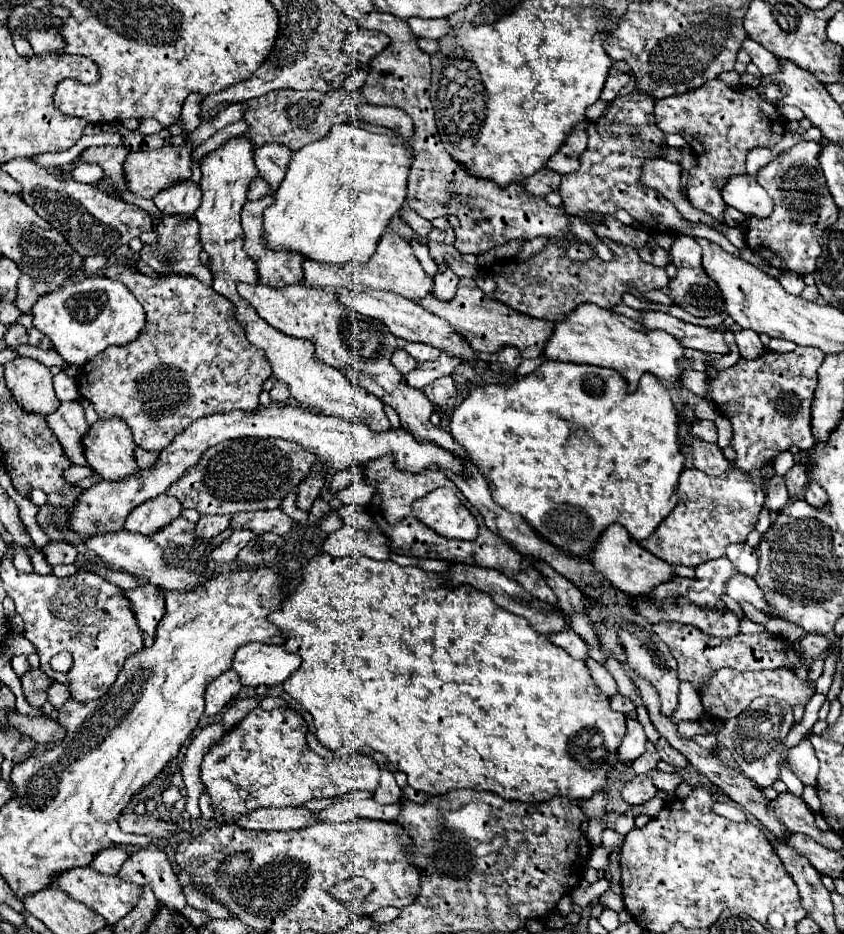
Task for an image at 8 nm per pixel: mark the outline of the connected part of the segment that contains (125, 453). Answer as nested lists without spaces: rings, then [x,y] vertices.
[[[101,417],[101,419],[97,419],[83,437],[83,449],[85,449],[87,463],[95,469],[95,473],[99,473],[107,481],[121,479],[121,477],[133,475],[133,471],[135,473],[139,471],[137,463],[133,461],[135,447],[137,445],[131,437],[131,431],[121,417]]]

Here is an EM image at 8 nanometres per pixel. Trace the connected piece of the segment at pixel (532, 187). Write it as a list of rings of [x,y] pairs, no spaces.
[[[541,167],[533,177],[525,179],[525,187],[529,193],[533,195],[547,195],[551,191],[557,191],[561,183],[561,173],[549,169],[549,167]]]

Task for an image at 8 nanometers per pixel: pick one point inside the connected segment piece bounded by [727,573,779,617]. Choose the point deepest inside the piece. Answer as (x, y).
(741, 588)

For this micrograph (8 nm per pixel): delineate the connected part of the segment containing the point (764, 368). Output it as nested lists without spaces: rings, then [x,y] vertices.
[[[797,347],[791,353],[775,353],[765,349],[757,359],[741,357],[729,369],[715,369],[715,375],[707,375],[707,399],[719,409],[723,417],[727,417],[733,425],[731,447],[735,449],[737,457],[731,467],[741,469],[749,475],[749,479],[757,485],[765,483],[763,469],[775,461],[777,455],[797,447],[799,451],[809,451],[815,445],[813,427],[811,427],[811,403],[817,389],[817,367],[823,363],[825,353],[815,347]]]

